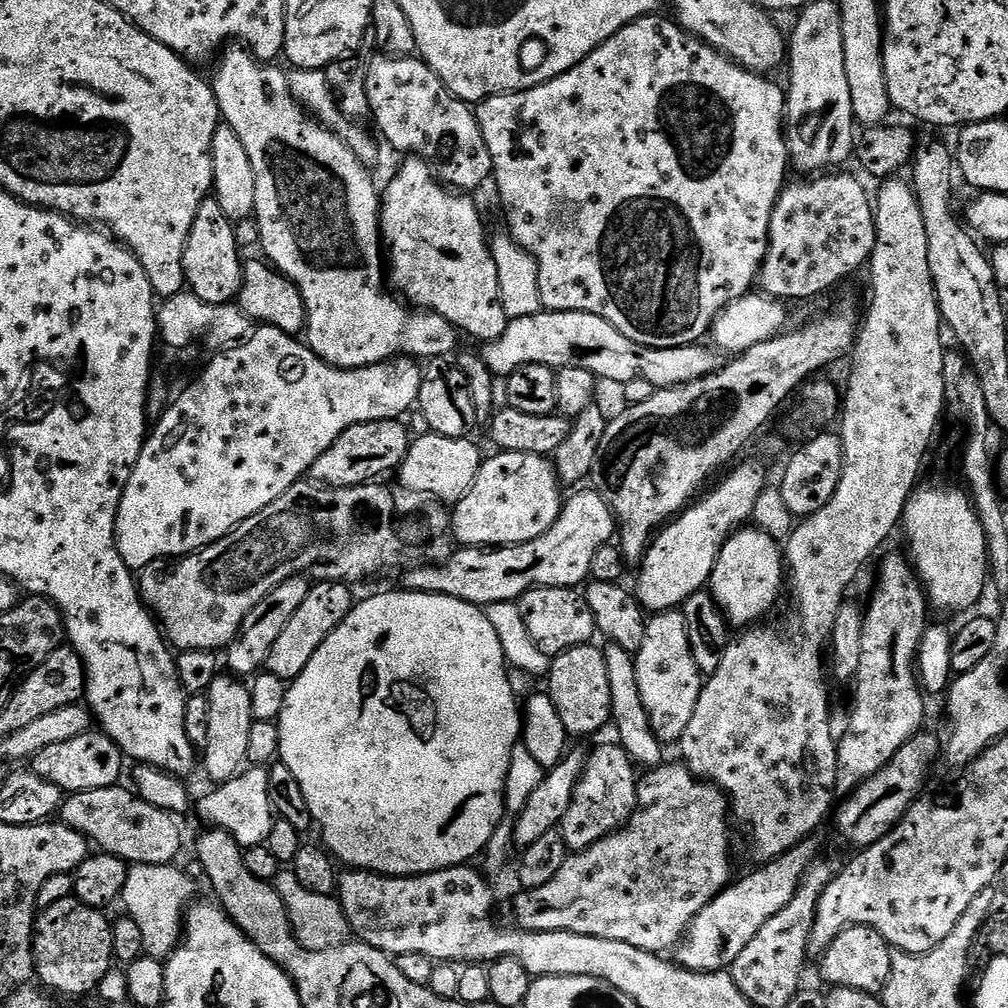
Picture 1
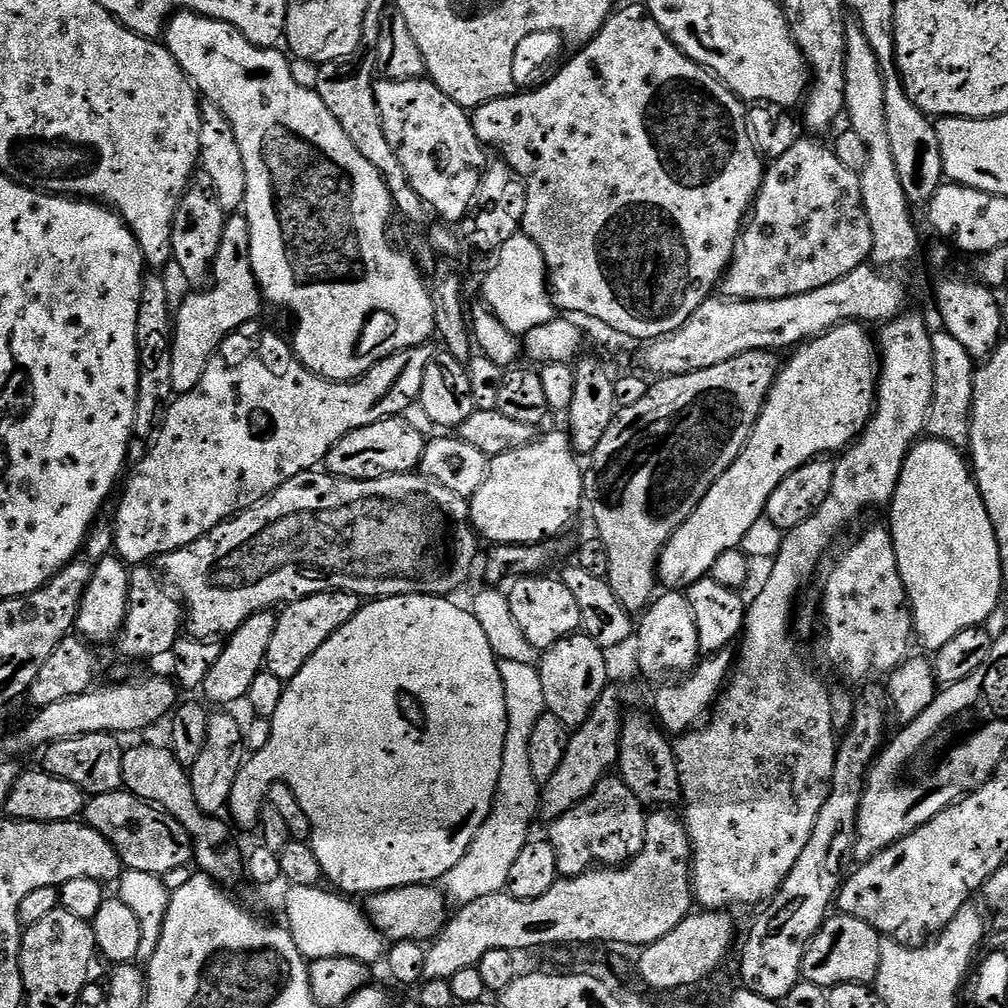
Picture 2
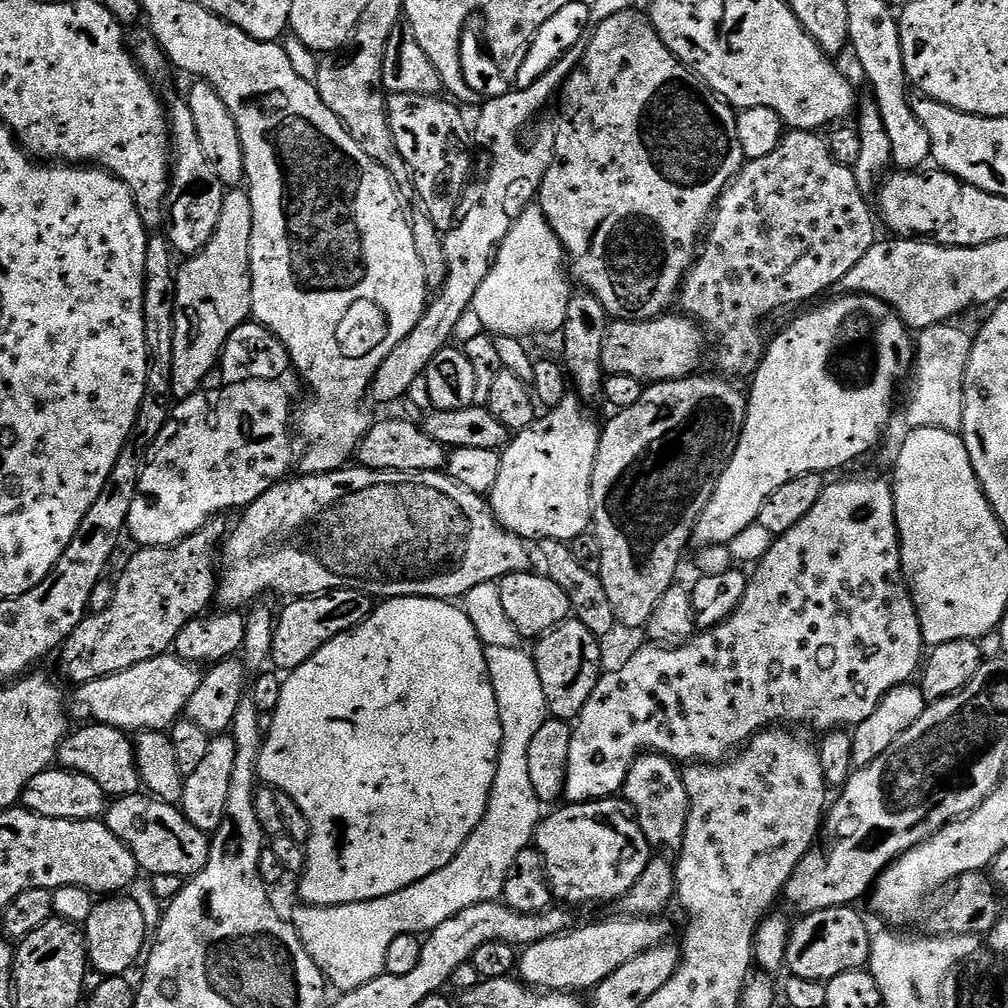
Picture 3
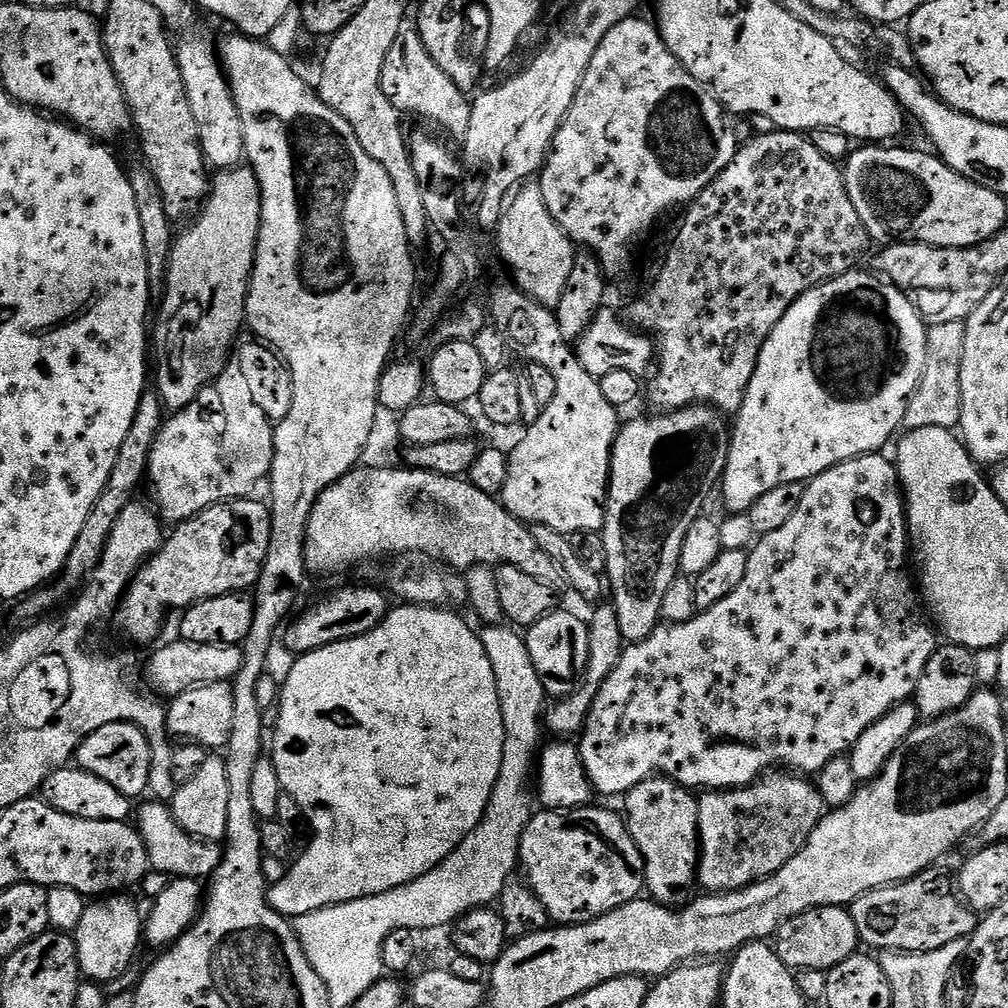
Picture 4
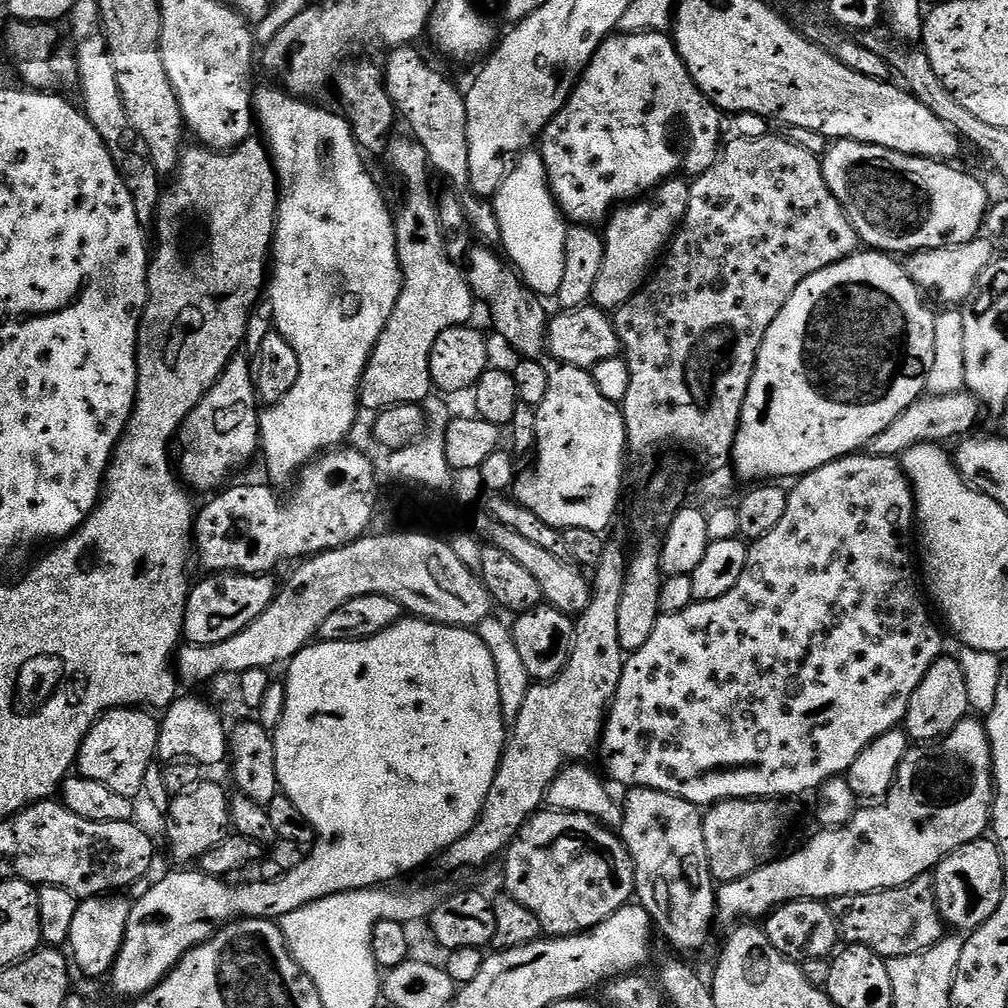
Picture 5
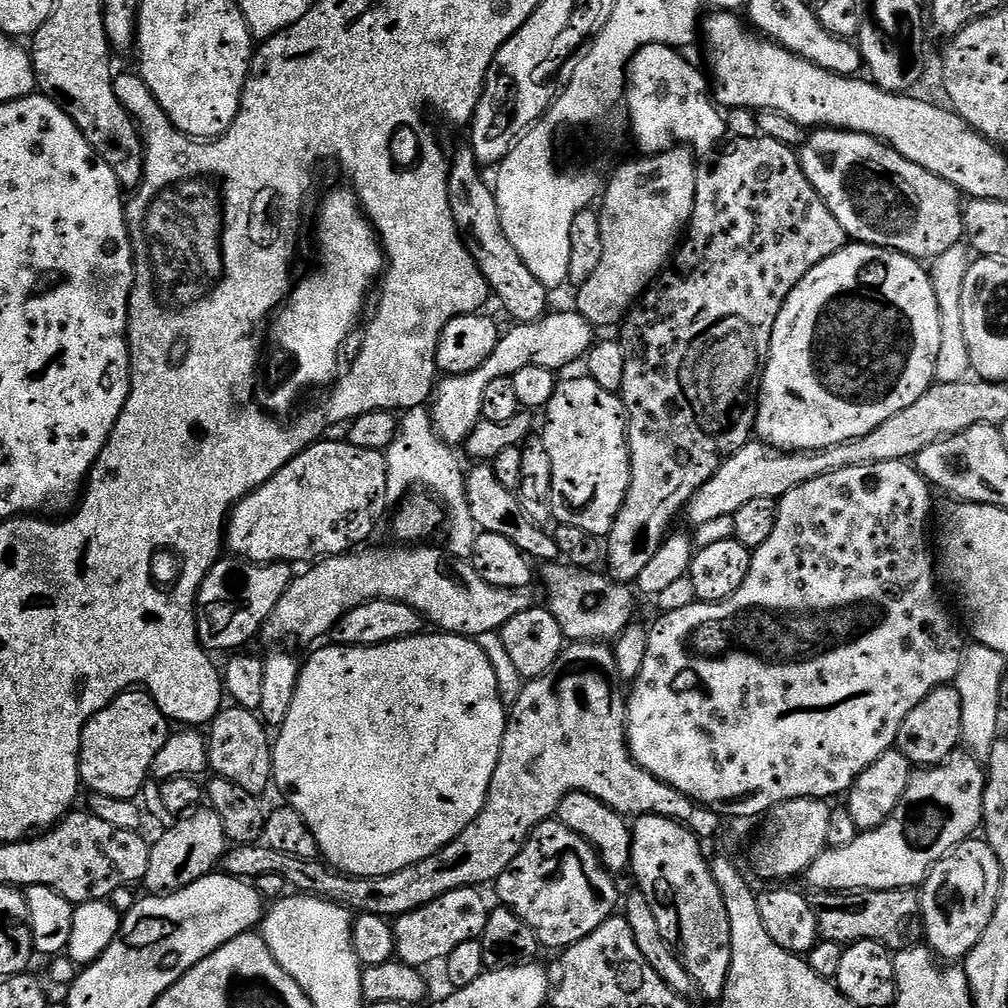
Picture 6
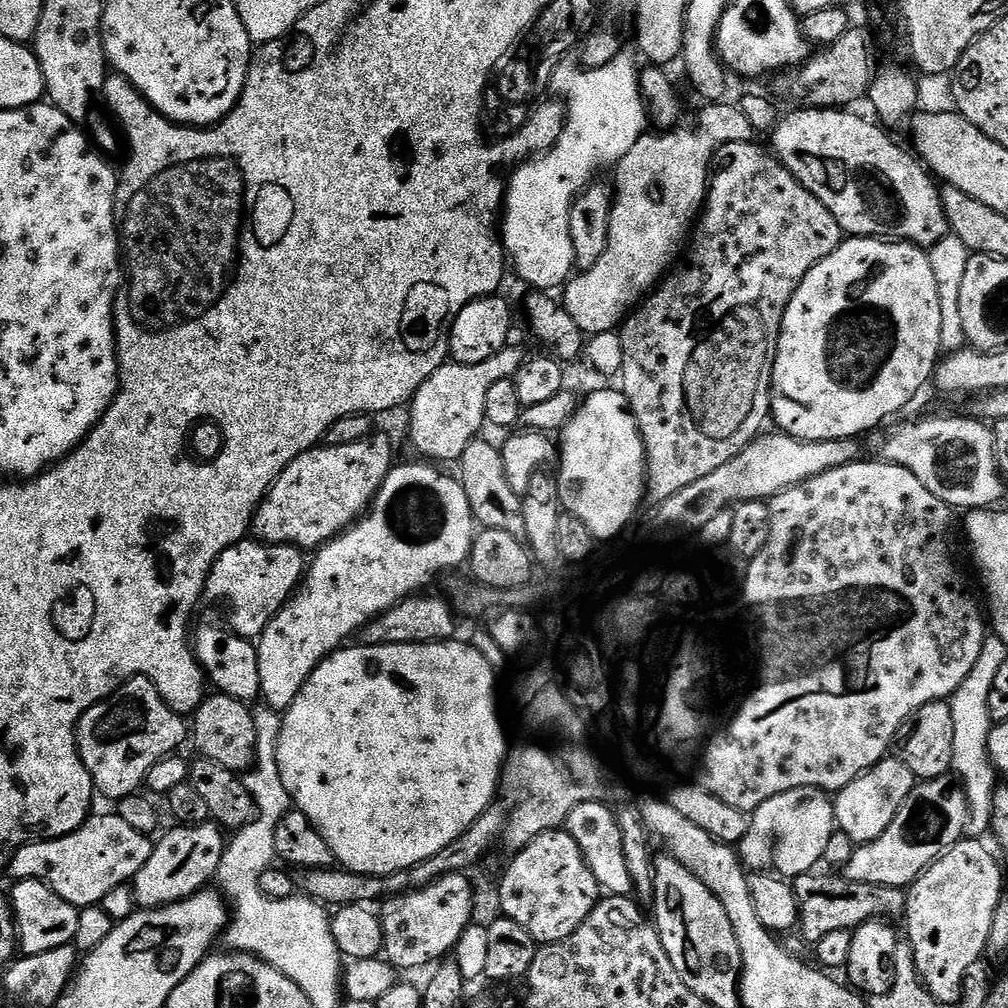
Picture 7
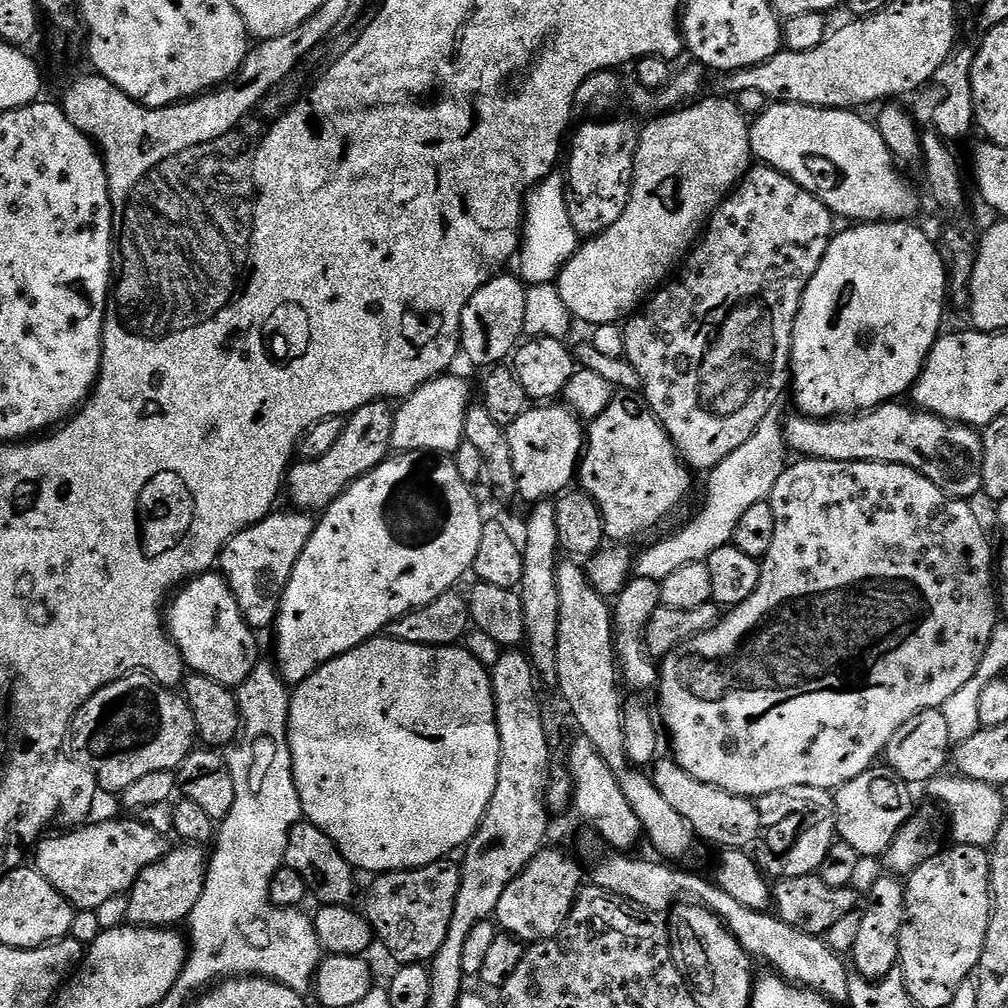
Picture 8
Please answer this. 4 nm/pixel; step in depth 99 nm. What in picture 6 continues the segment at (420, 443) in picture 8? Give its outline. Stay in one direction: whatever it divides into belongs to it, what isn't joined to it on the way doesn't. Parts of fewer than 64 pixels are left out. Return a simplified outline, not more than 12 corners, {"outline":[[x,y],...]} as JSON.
{"outline":[[575,310],[513,323],[494,354],[444,376],[432,424],[460,446],[494,378],[525,366],[561,370],[587,357],[594,325]]}

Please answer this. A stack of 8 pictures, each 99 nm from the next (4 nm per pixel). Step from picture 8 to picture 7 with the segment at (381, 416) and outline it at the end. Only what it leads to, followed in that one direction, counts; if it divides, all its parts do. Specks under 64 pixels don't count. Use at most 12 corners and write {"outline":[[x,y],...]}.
{"outline":[[380,430],[304,452],[272,483],[255,539],[315,550],[394,467]]}

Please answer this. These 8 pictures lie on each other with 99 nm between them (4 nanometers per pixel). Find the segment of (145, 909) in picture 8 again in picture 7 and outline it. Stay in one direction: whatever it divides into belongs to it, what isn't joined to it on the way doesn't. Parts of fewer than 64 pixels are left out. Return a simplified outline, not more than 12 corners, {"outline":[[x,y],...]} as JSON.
{"outline":[[215,823],[172,826],[134,887],[141,909],[176,904],[217,879]]}

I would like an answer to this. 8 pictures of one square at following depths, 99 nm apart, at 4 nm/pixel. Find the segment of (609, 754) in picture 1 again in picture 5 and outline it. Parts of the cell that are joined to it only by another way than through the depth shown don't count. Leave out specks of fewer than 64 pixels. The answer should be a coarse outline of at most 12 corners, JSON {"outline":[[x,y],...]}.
{"outline":[[537,812],[503,891],[552,938],[629,903],[636,867],[613,829]]}

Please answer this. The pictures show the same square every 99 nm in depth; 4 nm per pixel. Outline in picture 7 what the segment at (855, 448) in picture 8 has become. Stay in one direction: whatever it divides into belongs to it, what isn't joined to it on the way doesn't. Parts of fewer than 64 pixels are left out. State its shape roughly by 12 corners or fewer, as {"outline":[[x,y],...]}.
{"outline":[[965,416],[904,420],[883,459],[954,510],[1003,498],[996,439]]}

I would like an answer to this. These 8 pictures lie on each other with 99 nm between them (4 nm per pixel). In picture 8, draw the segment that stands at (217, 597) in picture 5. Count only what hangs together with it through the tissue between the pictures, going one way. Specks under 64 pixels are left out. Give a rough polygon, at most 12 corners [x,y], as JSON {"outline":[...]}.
{"outline":[[273,511],[218,561],[246,622],[275,625],[317,526]]}

